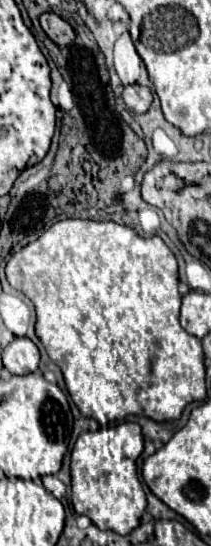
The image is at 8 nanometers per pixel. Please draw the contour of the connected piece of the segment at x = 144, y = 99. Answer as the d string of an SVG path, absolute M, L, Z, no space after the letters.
M127 85L123 89L123 101L127 105L127 109L135 111L135 113L145 113L153 101L151 97L151 89L143 87L143 85Z

